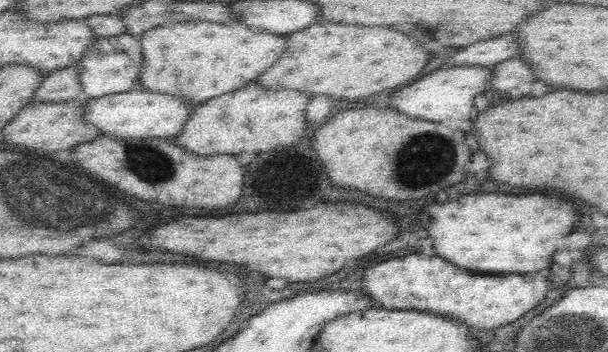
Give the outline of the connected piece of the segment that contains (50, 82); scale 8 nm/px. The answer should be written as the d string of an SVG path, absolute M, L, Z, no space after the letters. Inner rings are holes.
M72 65L47 74L34 91L31 103L61 102L81 96L80 70Z

